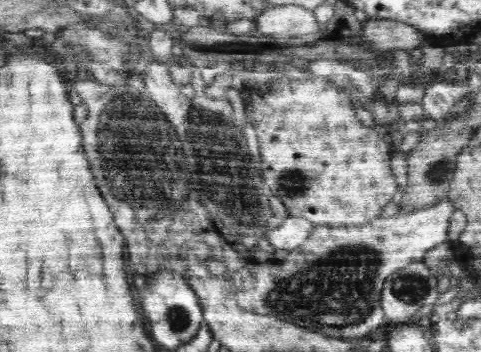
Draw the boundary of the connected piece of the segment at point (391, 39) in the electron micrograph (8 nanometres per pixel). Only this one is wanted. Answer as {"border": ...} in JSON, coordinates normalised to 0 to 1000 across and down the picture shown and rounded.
{"border":[[[763,54],[755,77],[757,119],[778,148],[794,156],[819,142],[852,145],[892,119],[892,108],[867,77],[809,54]]]}

